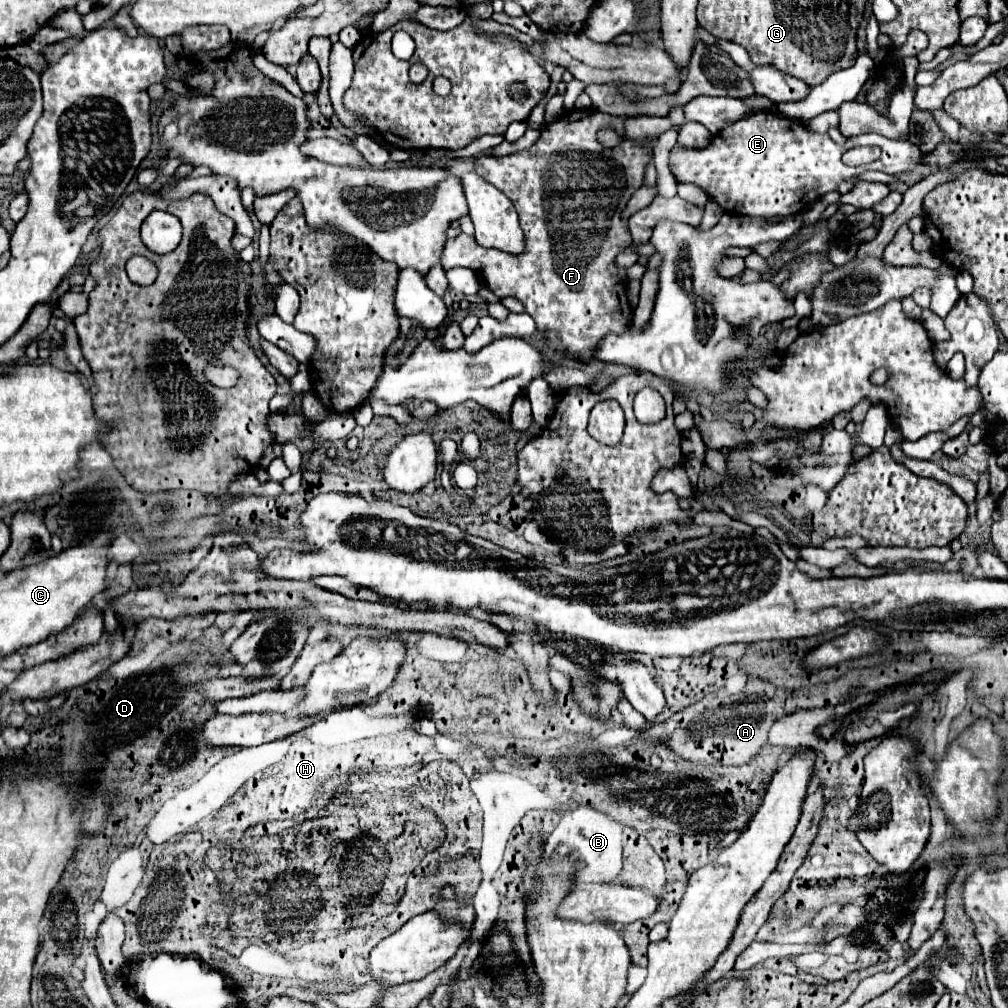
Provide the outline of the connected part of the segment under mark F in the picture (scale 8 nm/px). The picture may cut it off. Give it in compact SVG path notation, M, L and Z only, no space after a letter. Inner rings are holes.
M593 109L571 111L569 117L561 117L555 123L543 127L541 137L531 149L517 151L505 157L483 155L475 159L475 173L485 181L493 183L499 191L513 199L519 213L521 227L525 231L525 251L519 255L501 253L495 249L485 249L475 243L467 233L459 233L455 239L447 239L441 253L441 267L447 271L451 267L469 267L481 273L487 287L497 297L517 297L525 311L535 319L539 333L555 331L557 343L565 355L589 363L595 357L599 343L609 335L623 335L631 325L631 307L627 303L627 277L625 269L615 267L613 257L629 247L631 235L627 225L621 223L621 209L629 201L635 189L643 185L643 169L649 163L649 151L633 141L621 141L617 147L607 149L599 143L597 133L603 127L623 133L623 119L611 117ZM557 187L589 187L579 191L561 191Z

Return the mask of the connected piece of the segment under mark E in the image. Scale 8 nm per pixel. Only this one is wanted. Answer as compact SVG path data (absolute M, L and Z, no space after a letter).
M755 111L717 133L705 149L675 147L669 161L679 181L699 185L727 213L731 205L731 211L759 219L805 211L815 199L835 191L841 181L855 179L867 169L899 175L923 163L921 149L911 141L895 141L869 133L865 139L859 139L859 145L881 147L881 157L869 165L847 167L841 161L845 147L835 145L829 135L815 133L781 113Z

